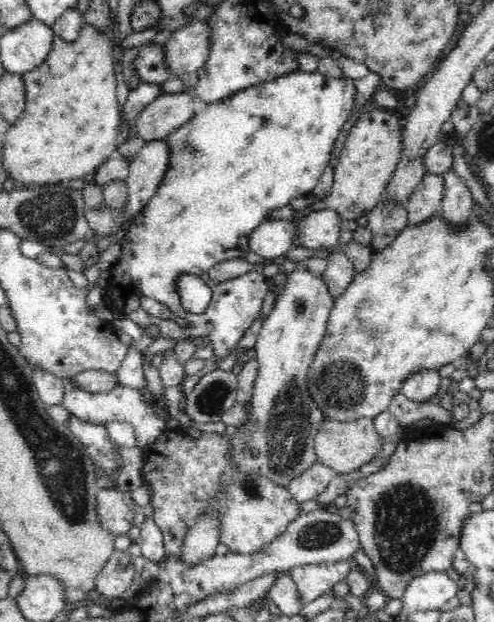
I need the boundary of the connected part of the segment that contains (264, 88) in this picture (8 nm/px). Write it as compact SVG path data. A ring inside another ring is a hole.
M315 70L313 72L290 72L289 74L281 75L276 79L256 84L246 89L235 92L234 94L222 99L222 101L216 103L207 104L206 111L200 114L194 114L192 119L185 125L182 125L179 129L176 129L173 133L170 133L165 139L165 143L170 149L170 162L167 173L164 175L164 180L158 189L158 192L146 203L141 209L141 212L135 217L135 220L130 228L127 229L125 236L123 237L122 244L122 258L119 263L111 270L110 278L106 287L106 294L103 296L103 306L109 309L114 309L120 312L124 317L132 319L134 322L145 328L148 325L157 325L160 330L160 335L154 335L154 339L158 337L169 337L170 339L187 341L188 337L203 337L206 336L210 340L210 344L213 344L214 358L221 359L225 364L229 363L229 358L232 354L232 349L240 343L240 339L244 337L246 329L254 323L254 320L259 319L260 307L262 305L262 299L266 297L269 285L266 283L267 278L259 272L249 272L236 279L230 281L223 281L222 283L215 282L209 276L209 270L221 263L222 261L228 261L228 259L246 259L246 253L249 250L249 235L260 225L264 220L268 219L267 215L273 210L290 205L293 199L299 199L306 195L311 195L313 189L318 185L320 177L324 173L329 160L331 159L331 153L336 143L338 134L344 128L345 123L352 114L352 107L354 107L354 94L355 86L351 78L344 79L342 77L335 78L332 76L326 76L322 72ZM184 273L194 273L198 277L202 278L202 281L206 282L212 290L212 297L208 307L201 314L186 313L182 307L179 293L177 292L176 280L179 275ZM140 297L150 297L150 299L156 299L166 305L174 315L176 319L186 319L187 325L183 327L174 319L162 319L152 316L150 313L145 312L139 305Z

